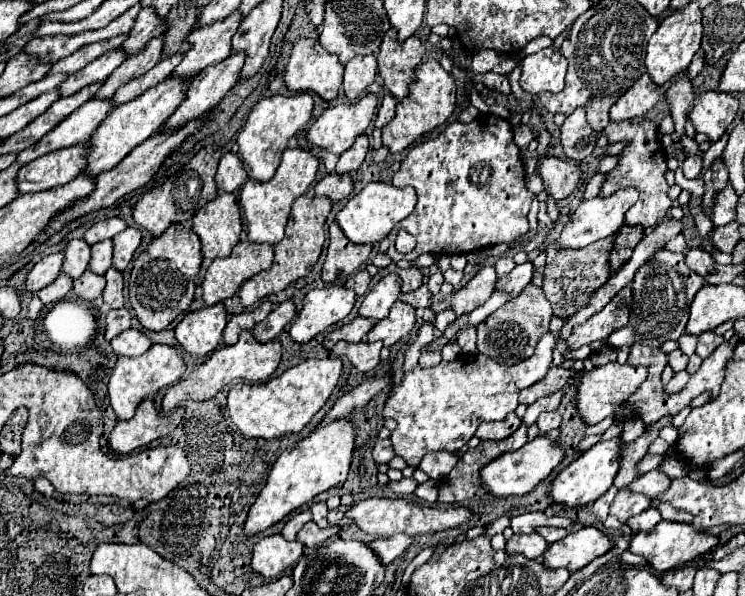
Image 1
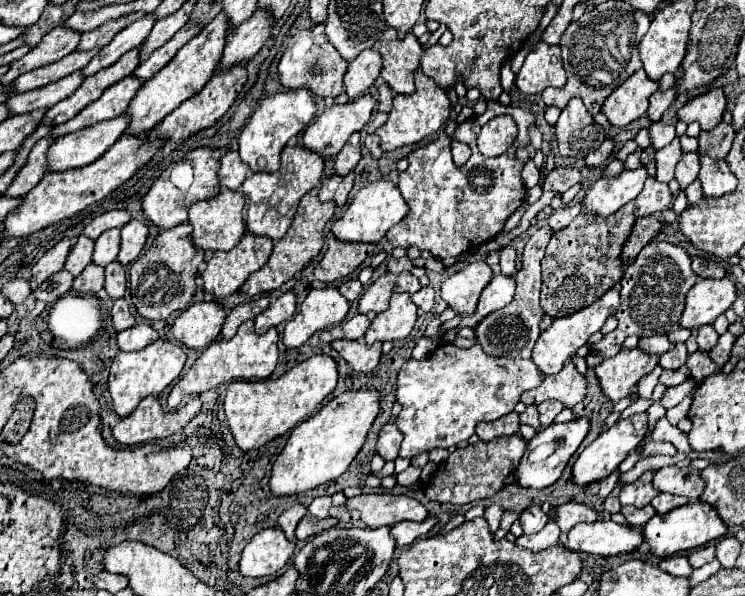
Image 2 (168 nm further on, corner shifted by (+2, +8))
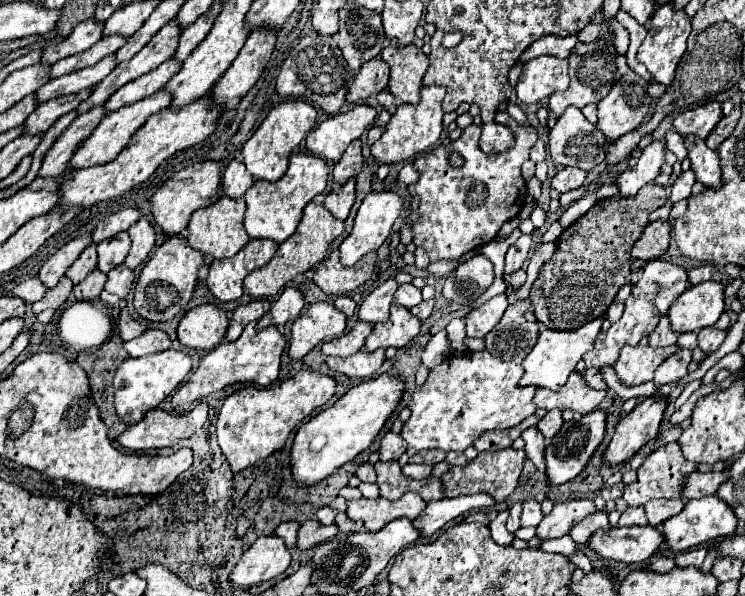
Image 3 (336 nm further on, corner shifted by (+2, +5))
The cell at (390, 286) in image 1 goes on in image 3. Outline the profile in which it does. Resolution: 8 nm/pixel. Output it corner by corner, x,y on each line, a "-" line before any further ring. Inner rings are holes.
389,278
379,288
375,288
359,306
359,312
357,312
359,320
369,324
389,320
389,306
391,306
395,290
397,290
397,282
393,278

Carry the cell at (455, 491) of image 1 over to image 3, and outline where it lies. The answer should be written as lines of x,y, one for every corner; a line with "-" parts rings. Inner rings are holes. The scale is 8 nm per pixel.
503,448
501,452
481,452
467,466
463,468
455,466
441,476
445,498
485,492
493,496
495,502
503,502
517,488
517,480
523,472
523,460
525,460
525,450
515,450
515,448

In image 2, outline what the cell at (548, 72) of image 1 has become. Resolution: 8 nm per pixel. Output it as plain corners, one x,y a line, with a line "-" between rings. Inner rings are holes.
539,41
525,57
525,63
517,73
515,85
525,95
537,95
547,87
563,87
565,69
561,63
561,49

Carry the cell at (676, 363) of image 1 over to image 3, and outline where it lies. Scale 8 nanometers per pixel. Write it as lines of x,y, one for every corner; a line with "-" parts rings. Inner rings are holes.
679,348
673,356
663,360
663,364
655,370
655,386
665,386
671,382
677,382
687,372
687,364
691,362
691,350

